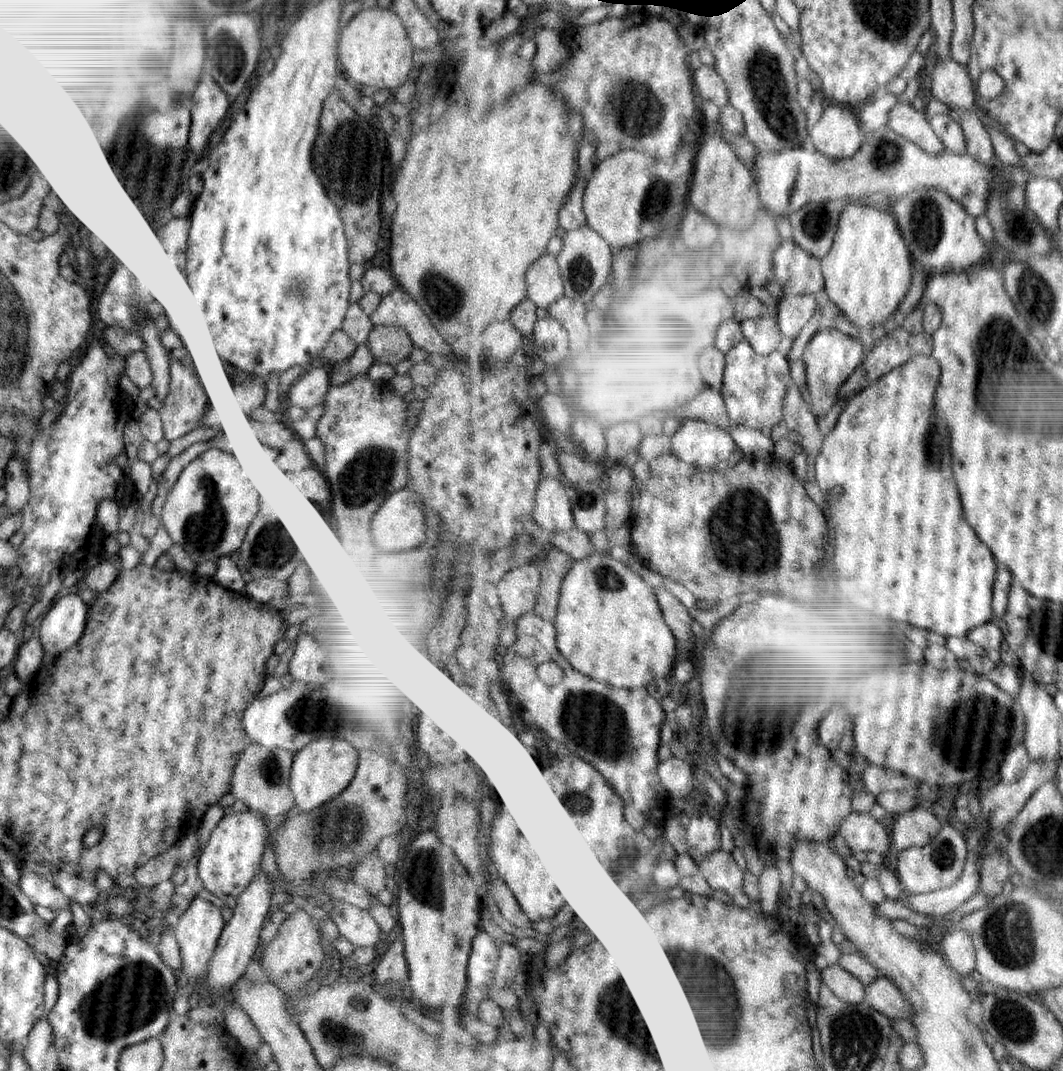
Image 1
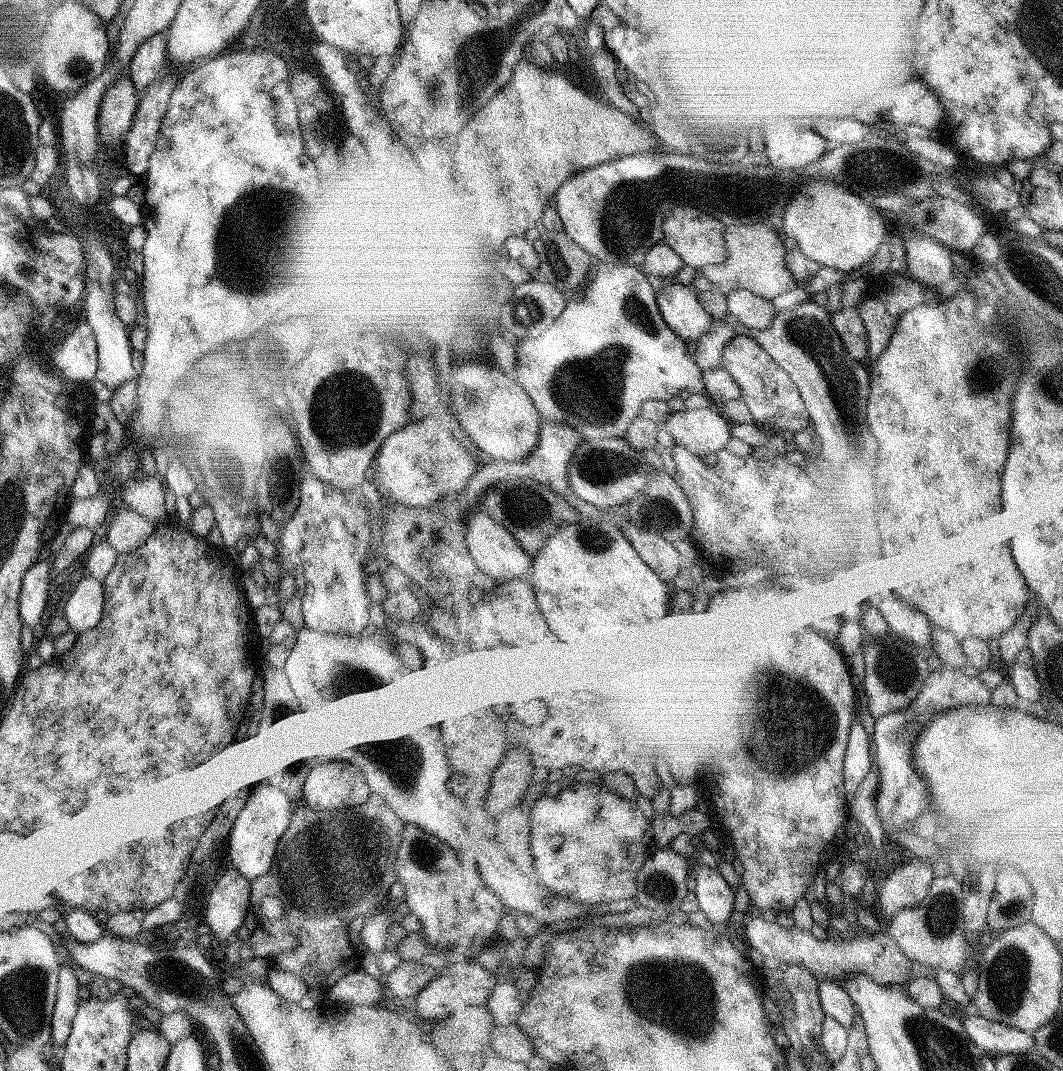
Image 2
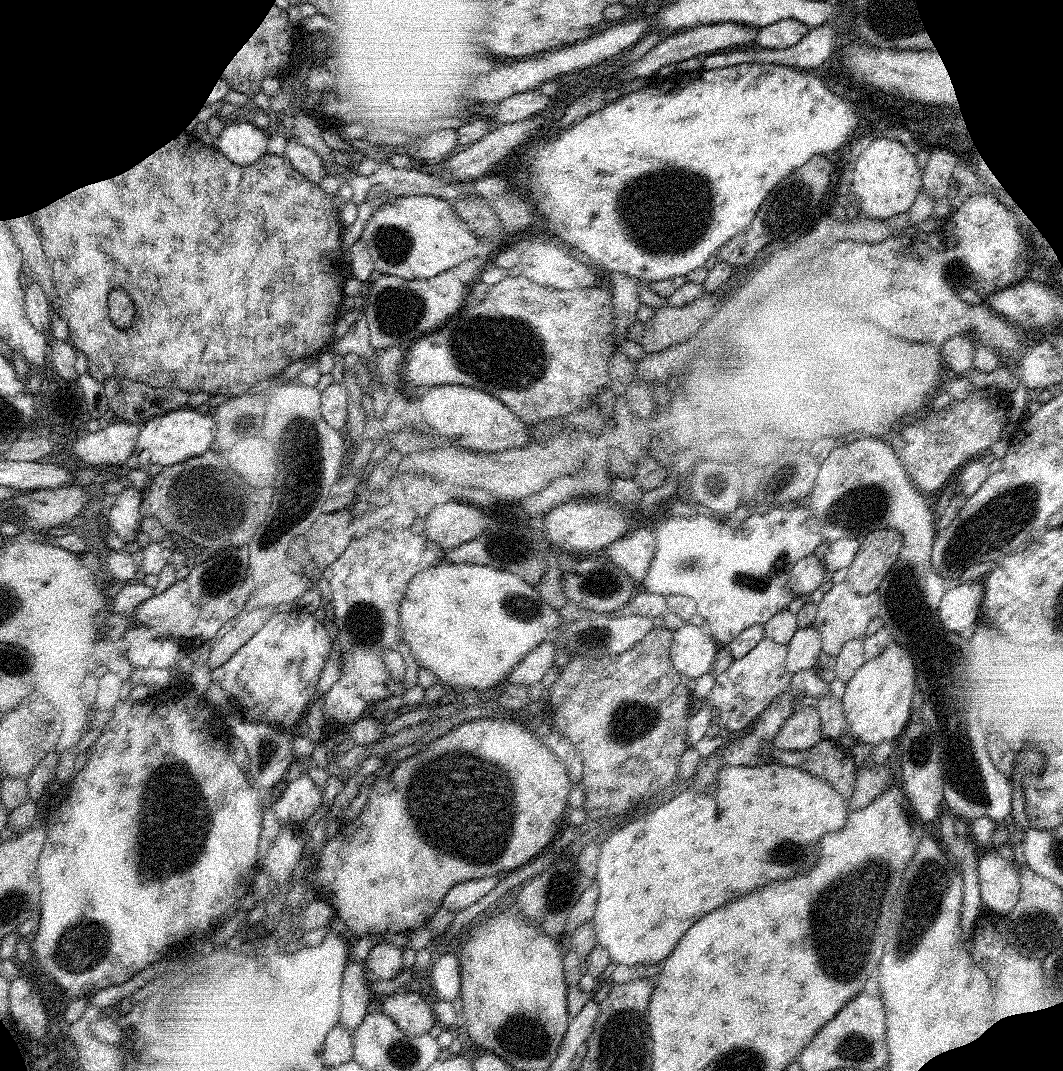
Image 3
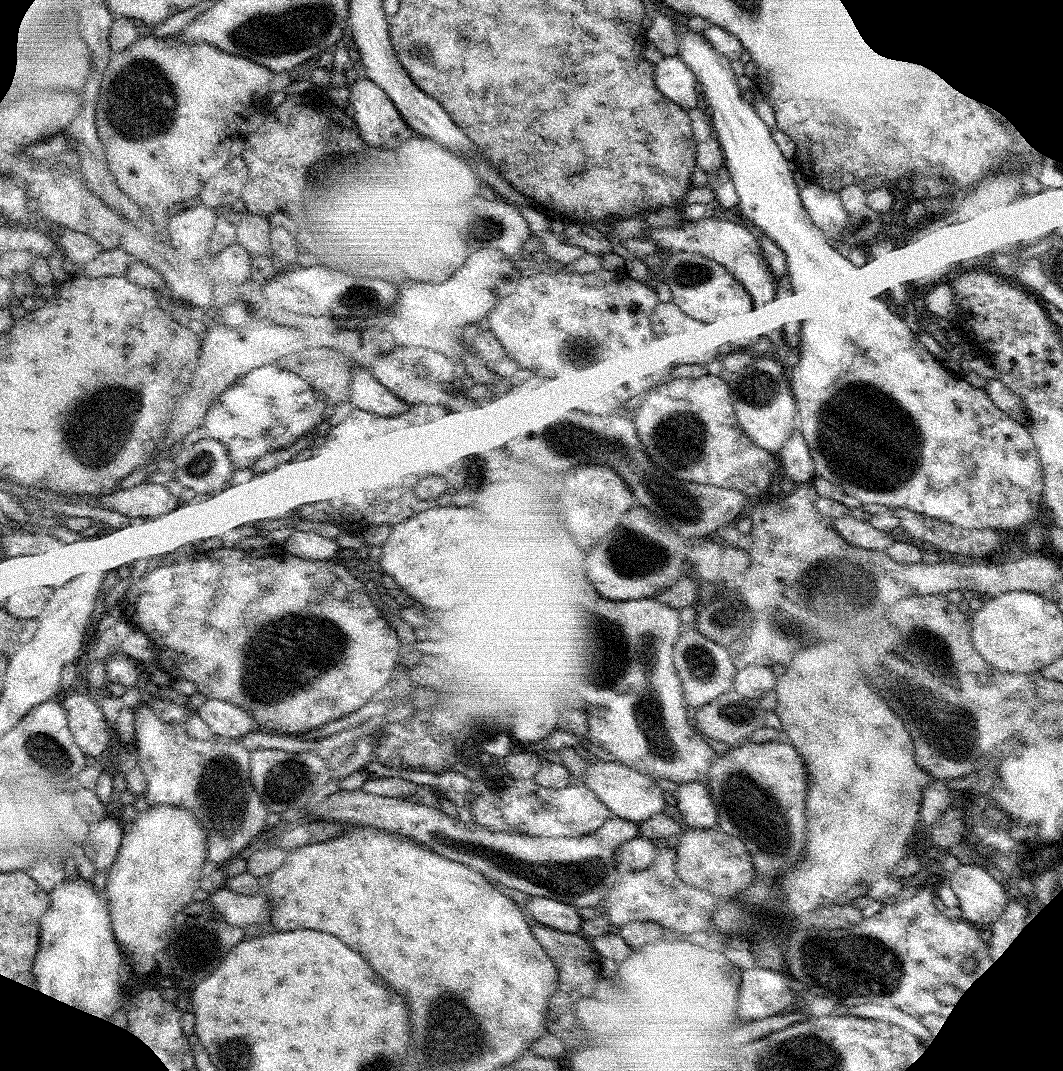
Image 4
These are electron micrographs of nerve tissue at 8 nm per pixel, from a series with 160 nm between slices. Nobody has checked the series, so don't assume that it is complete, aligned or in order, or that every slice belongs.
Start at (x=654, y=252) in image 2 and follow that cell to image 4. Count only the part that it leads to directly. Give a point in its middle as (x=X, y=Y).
(x=693, y=803)

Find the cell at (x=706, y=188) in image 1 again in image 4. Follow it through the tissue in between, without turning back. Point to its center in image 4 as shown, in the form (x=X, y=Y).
(x=715, y=864)

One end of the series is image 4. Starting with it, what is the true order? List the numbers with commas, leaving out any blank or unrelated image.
4, 2, 3, 1

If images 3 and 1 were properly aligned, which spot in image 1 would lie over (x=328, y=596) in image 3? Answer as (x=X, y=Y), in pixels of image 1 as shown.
(x=534, y=733)

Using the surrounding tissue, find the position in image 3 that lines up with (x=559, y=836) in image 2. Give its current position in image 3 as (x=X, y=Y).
(x=284, y=640)

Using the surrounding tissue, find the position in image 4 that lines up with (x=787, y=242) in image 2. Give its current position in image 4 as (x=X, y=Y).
(x=668, y=928)

